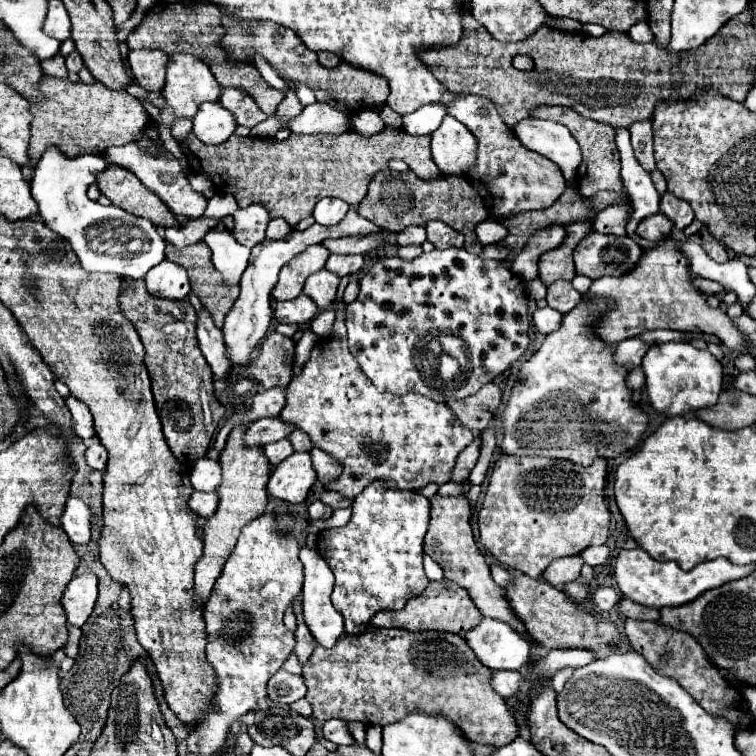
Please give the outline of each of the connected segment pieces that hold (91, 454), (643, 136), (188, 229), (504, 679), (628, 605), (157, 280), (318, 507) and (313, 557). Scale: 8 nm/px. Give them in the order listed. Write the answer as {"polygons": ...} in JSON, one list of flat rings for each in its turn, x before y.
{"polygons":[[[93,443,87,451,85,451,85,459,87,459,87,465,91,469,97,469,97,471,105,471,105,465,107,465,107,451,101,443]],[[635,121,631,127,631,145,635,151,635,159,639,161,641,167,645,167,645,171,653,171,655,169,655,159,653,159,653,129,651,129,651,121]],[[197,217,197,219,189,219,187,223,179,227,169,227,165,229,165,239,175,245,177,249,193,245,197,241,201,241,217,223,221,223,221,219,211,219,211,217]],[[493,671,491,687,505,699,513,697,521,687,523,675,519,671]],[[623,597,623,599,619,601,619,609,621,609,621,613,623,613,625,617,629,617,629,619,647,619,647,621,657,621,657,619,659,619,659,611,657,611,657,609,653,609,653,607,643,607,643,605,627,599,627,597]],[[161,261,147,275,147,289,161,299,185,299,191,291,187,271,171,261]],[[313,501,309,505,309,519,323,519,323,517,329,517,331,515,331,509,327,505,323,505,321,501]],[[303,547,299,557,301,557,303,569,305,569,305,583,303,583,303,593,301,593,305,623,307,623,309,631,311,631,311,635,315,637,315,641,321,647,331,649,335,645,335,641,343,635,343,617,341,617,341,613,331,603,331,591,333,591,333,585,335,585,333,571,325,563,325,559,319,553,315,553,313,549]]]}

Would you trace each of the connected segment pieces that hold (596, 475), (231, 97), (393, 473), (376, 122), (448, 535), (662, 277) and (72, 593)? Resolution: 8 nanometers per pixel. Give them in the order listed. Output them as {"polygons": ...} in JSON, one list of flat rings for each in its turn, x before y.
{"polygons":[[[501,455,493,465,483,507,479,511,481,545,493,553,503,565,517,569,533,579,539,579,551,561,559,557,579,555,591,545,603,545,609,537,609,505,605,503,607,459,597,459,593,465,583,467,567,459,549,457,517,457]],[[227,87,219,99,227,109,231,109,231,113,235,115,237,123,239,125,245,125,245,127,255,127,257,123,265,121,267,115,261,113,259,105,255,103,255,99,245,93,243,89,237,89,237,87]],[[321,339,311,351,311,359,303,367,301,375,293,377,289,387,285,389,285,407,281,411,281,419,293,423,303,429,315,447,331,453,341,465,343,473,335,479,327,489,337,491,349,499,357,497,369,483,377,479,385,479,391,487,417,491,429,483,443,485,451,481,451,471,455,467,457,455,475,439,473,431,461,425,455,413,445,403,435,403,429,397,419,393,407,393,397,397,393,393,381,393,377,387,365,377,355,357,349,353,345,339]],[[361,111,351,119,351,123,353,123,353,129,357,129,361,135,379,133,385,127,377,111]],[[433,495,433,499,429,499,429,501,431,501,431,521,429,521,429,529,427,529,427,535,425,535,425,553,435,563,439,563,439,567,445,573,445,579,457,583,459,587,463,587,469,593,469,597,475,601,477,609,485,617,493,617,493,619,499,619,499,621,505,621,523,639,527,639,531,643,529,663,535,663,539,659,537,645,529,639,529,633,527,633,525,625,519,621,519,617,509,607,509,599,505,597,505,589,495,585,495,581,491,579,491,569,485,563,485,557,483,557,483,553,479,551,479,547,475,543,473,529,471,529,471,505,469,505,467,497]],[[669,235,663,241,659,241,653,249,645,249,635,269,631,269,629,273,619,277,605,275,601,279,595,279,587,295,609,297,615,301,615,309,611,309,605,315,605,319,601,319,599,325,595,327,597,335,605,343,613,345,653,329,671,329,683,333,709,333,719,337,721,343,733,351,751,353,749,347,745,345,743,335,737,331,727,313,723,313,721,309,711,309,707,305,705,293,693,287,689,261,681,253,677,241,673,241]],[[93,573,75,575,63,595,63,609,67,615,67,621,75,627,83,627,83,623,89,619,93,605,97,599,97,577]]]}

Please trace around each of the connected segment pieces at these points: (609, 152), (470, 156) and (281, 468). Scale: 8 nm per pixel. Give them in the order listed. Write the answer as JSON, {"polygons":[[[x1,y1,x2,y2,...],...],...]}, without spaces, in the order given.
{"polygons":[[[535,107,535,109,531,109,531,117,551,119,551,121,563,123,571,131,575,141,581,145,583,163,577,169,577,181,579,181,579,195,583,199,591,199,599,191,613,191,613,193,623,191,623,181,621,181,621,173,619,173,621,161,619,161,617,145,613,141,615,129,611,125,599,123,599,121,593,121,593,119,585,119,583,115,579,115,571,107]],[[445,115,439,129,431,135,433,161,437,163,443,175,463,175,475,165,475,143,477,139,463,123,459,123,451,115]],[[293,453,273,469,267,493,287,503,303,503,315,481,317,473,311,467,311,455]]]}

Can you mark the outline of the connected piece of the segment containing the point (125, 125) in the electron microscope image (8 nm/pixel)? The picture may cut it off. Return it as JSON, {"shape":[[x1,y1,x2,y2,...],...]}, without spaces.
{"shape":[[43,77,39,83,45,99,43,103,31,105,33,123,31,123,31,145,29,145,29,163,37,165,39,157,47,147,59,147,67,157,79,155,103,155,113,145,127,145,141,137,141,131,147,127,149,115,145,107,129,93,109,89,101,83,71,83,69,79]]}

